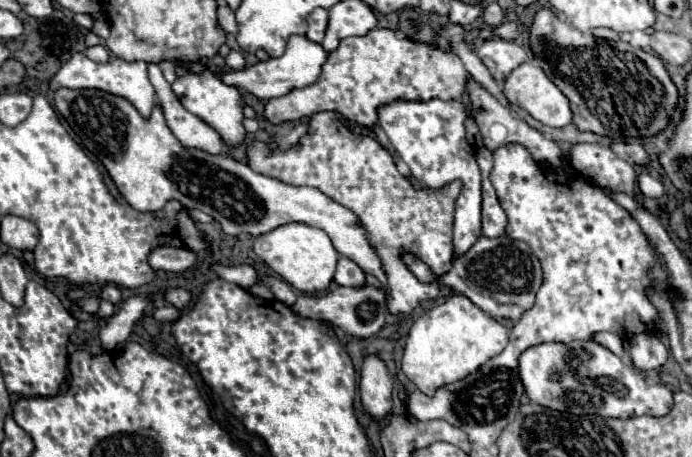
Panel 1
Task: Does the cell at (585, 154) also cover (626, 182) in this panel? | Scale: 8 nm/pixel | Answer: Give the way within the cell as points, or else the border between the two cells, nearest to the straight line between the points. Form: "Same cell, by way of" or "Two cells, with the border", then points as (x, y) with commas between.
Same cell, by way of (601, 173), (619, 164), (626, 175)

